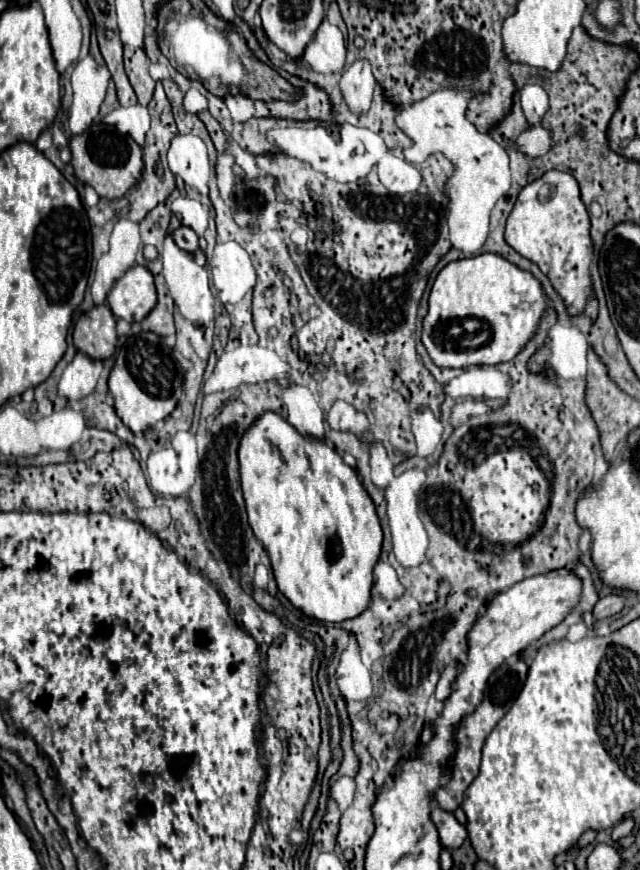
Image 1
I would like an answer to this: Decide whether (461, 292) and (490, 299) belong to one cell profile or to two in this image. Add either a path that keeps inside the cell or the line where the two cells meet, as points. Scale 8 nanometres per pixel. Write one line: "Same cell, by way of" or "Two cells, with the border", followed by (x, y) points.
Same cell, by way of (475, 291)

